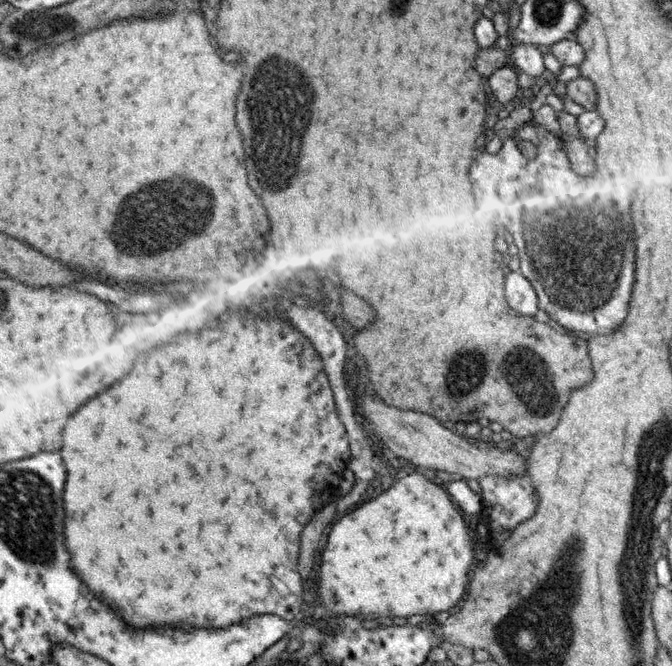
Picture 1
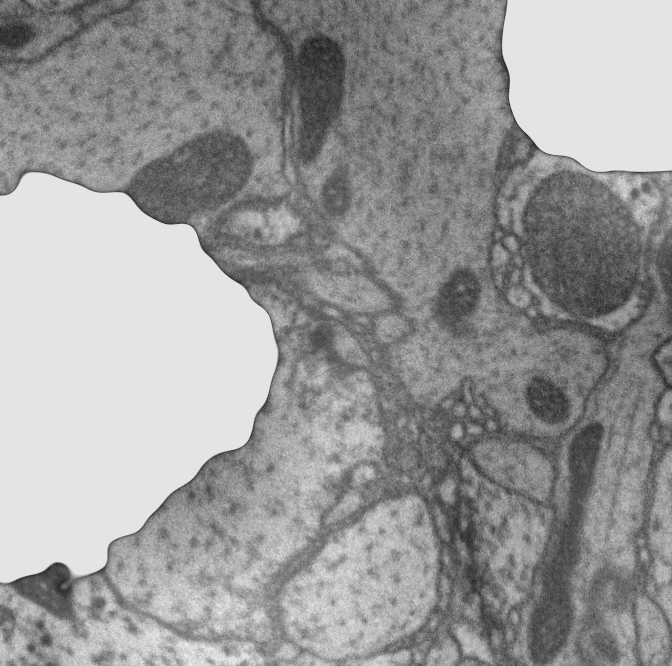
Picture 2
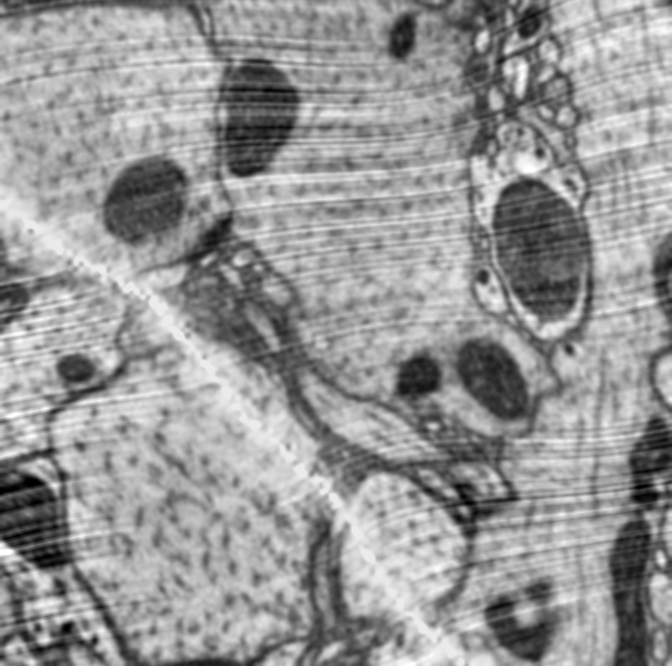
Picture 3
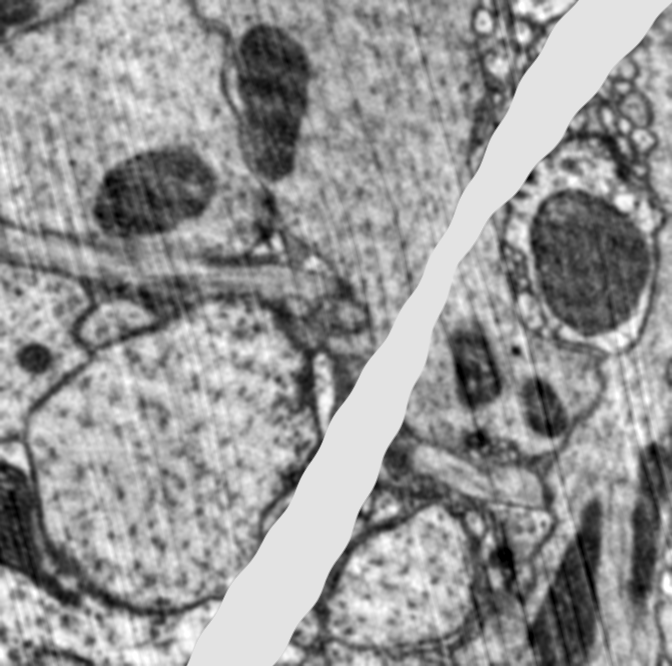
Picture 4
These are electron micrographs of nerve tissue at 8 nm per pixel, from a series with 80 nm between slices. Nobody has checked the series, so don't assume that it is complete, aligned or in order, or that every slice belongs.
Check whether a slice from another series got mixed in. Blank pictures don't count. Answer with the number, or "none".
none

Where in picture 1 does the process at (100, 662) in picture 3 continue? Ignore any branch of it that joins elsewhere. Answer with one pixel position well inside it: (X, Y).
(77, 663)

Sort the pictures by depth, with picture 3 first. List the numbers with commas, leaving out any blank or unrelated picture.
3, 1, 4, 2

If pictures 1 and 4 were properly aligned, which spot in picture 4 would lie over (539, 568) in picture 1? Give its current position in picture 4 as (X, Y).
(548, 587)

